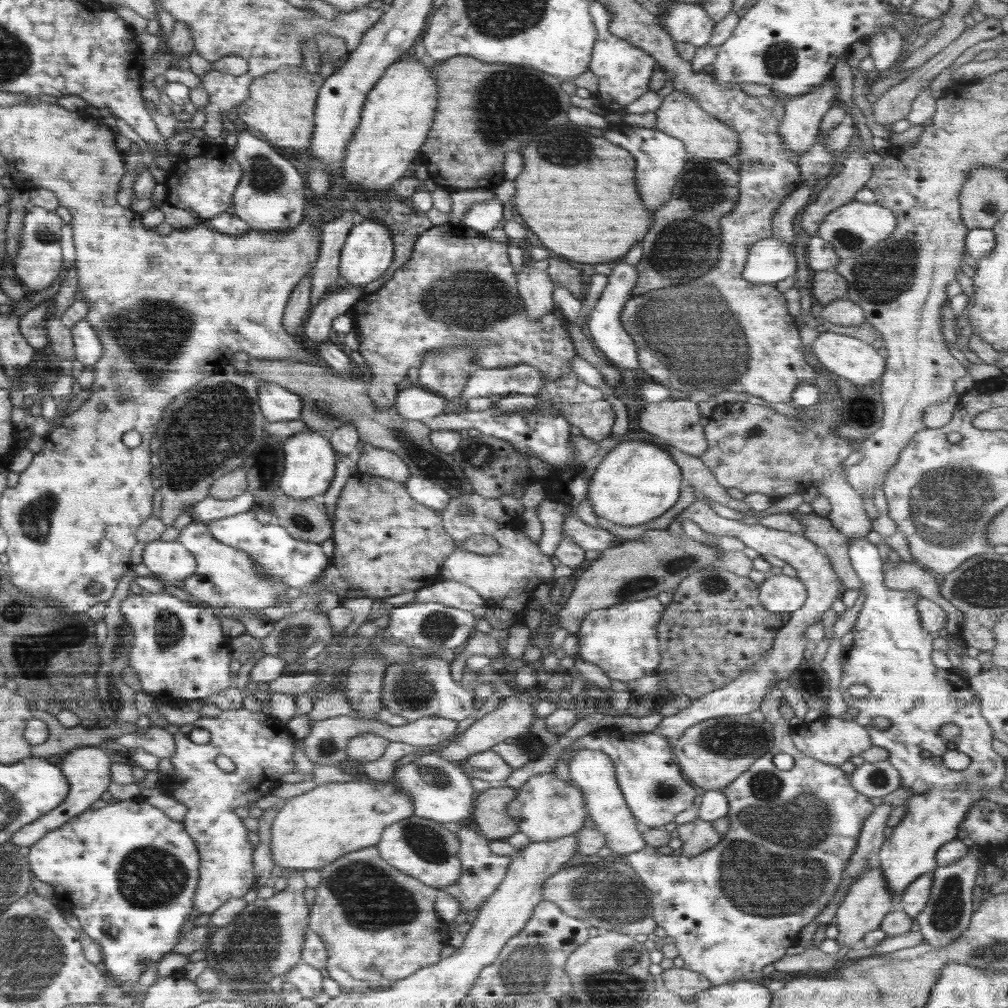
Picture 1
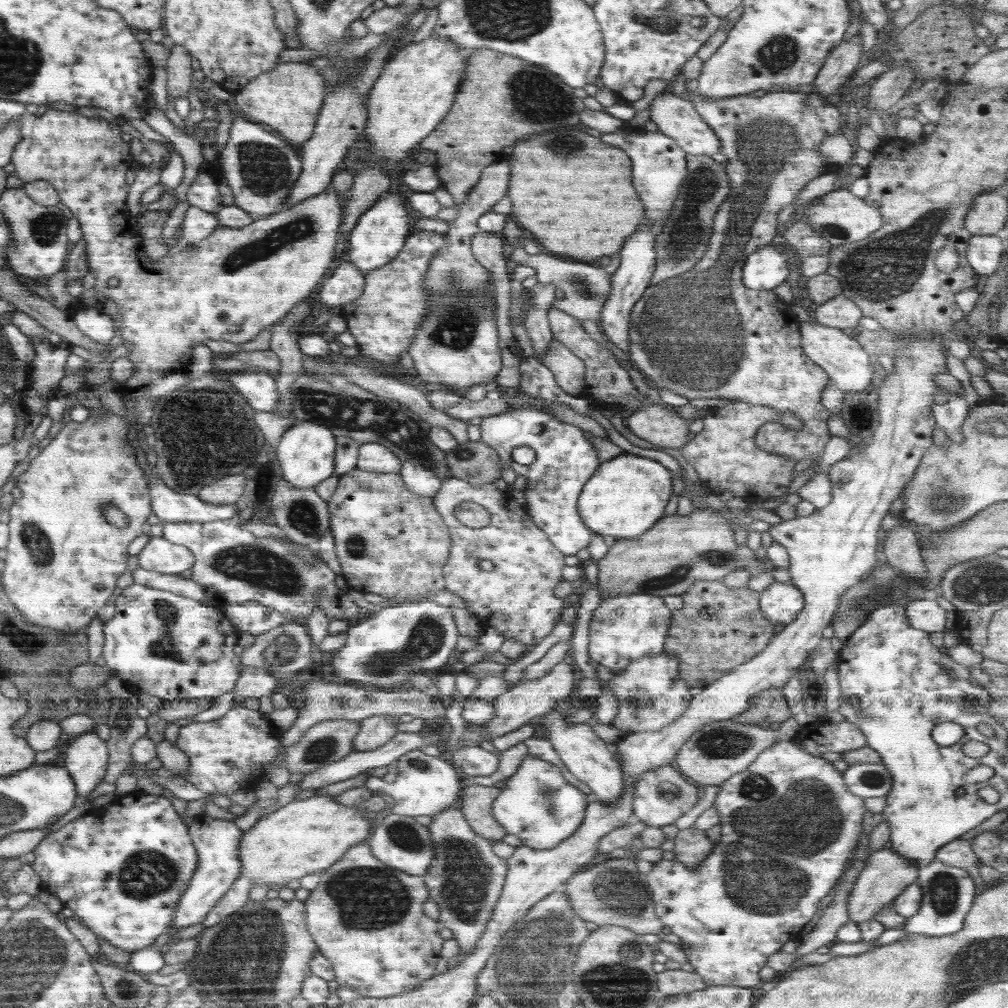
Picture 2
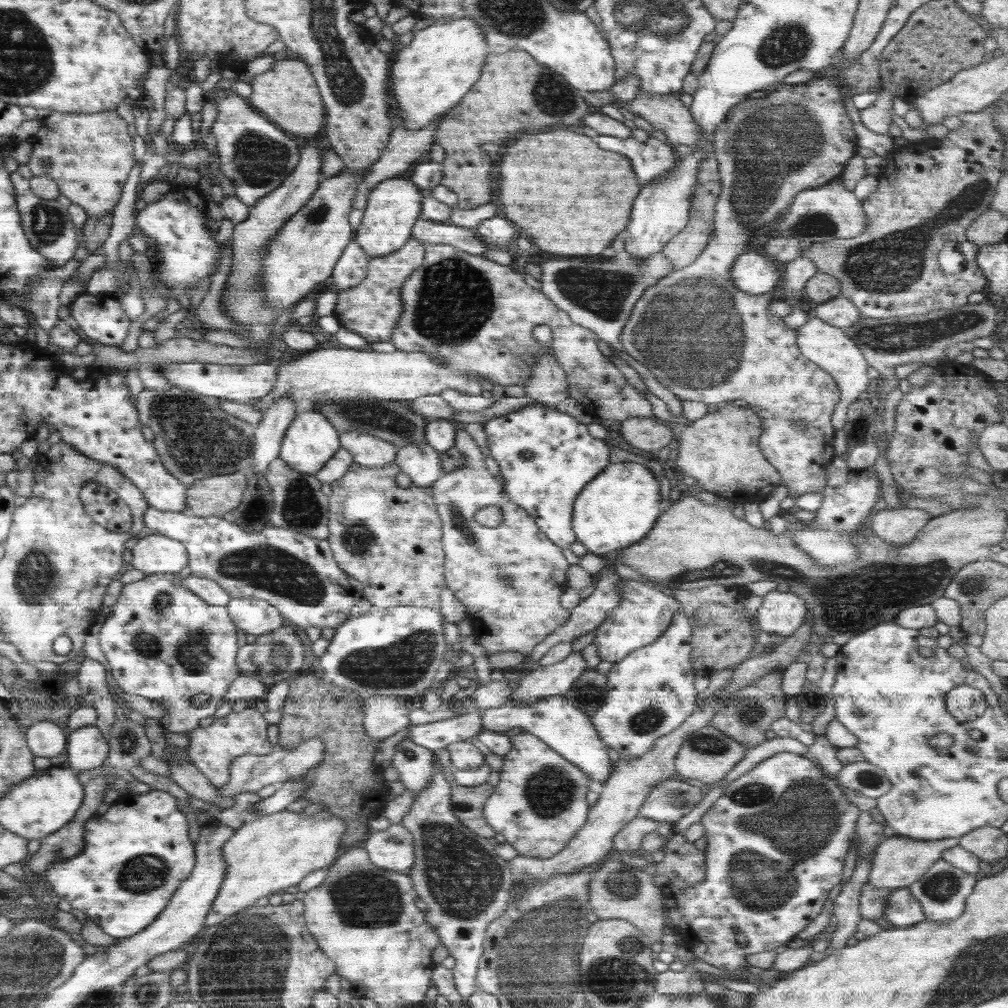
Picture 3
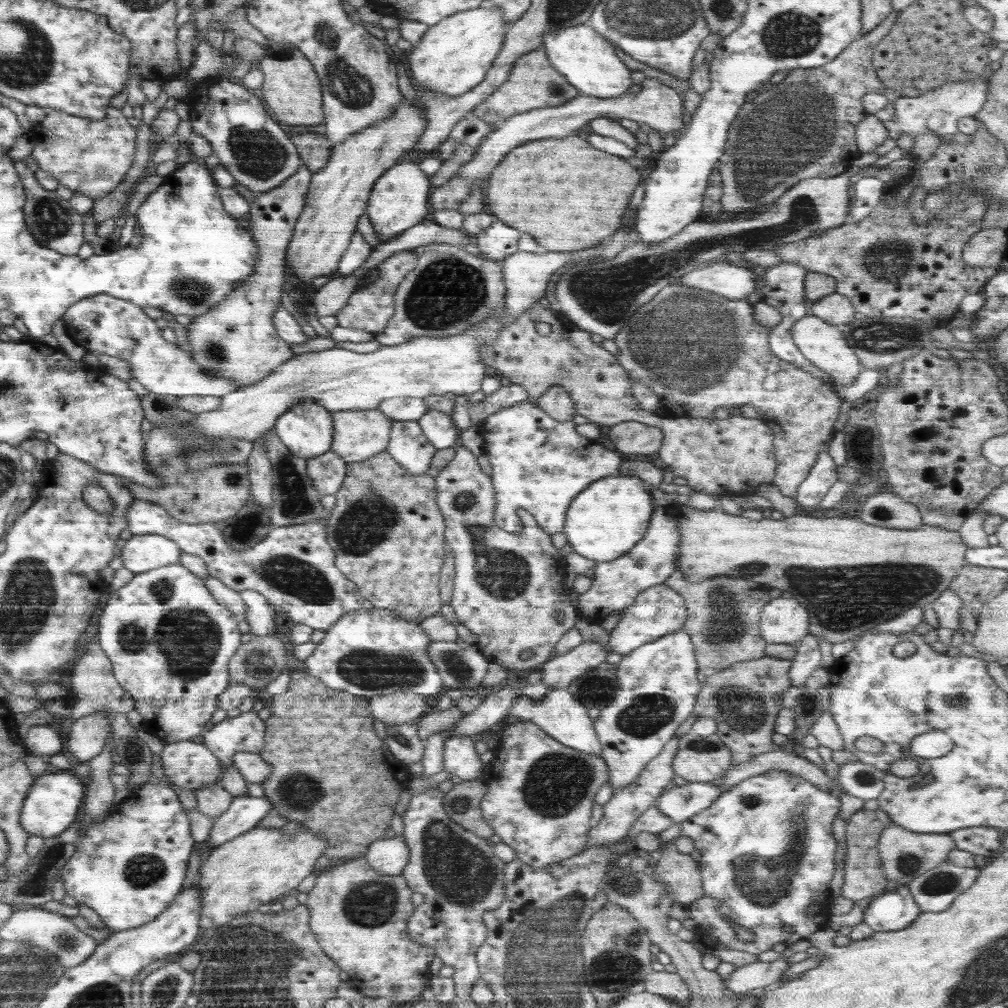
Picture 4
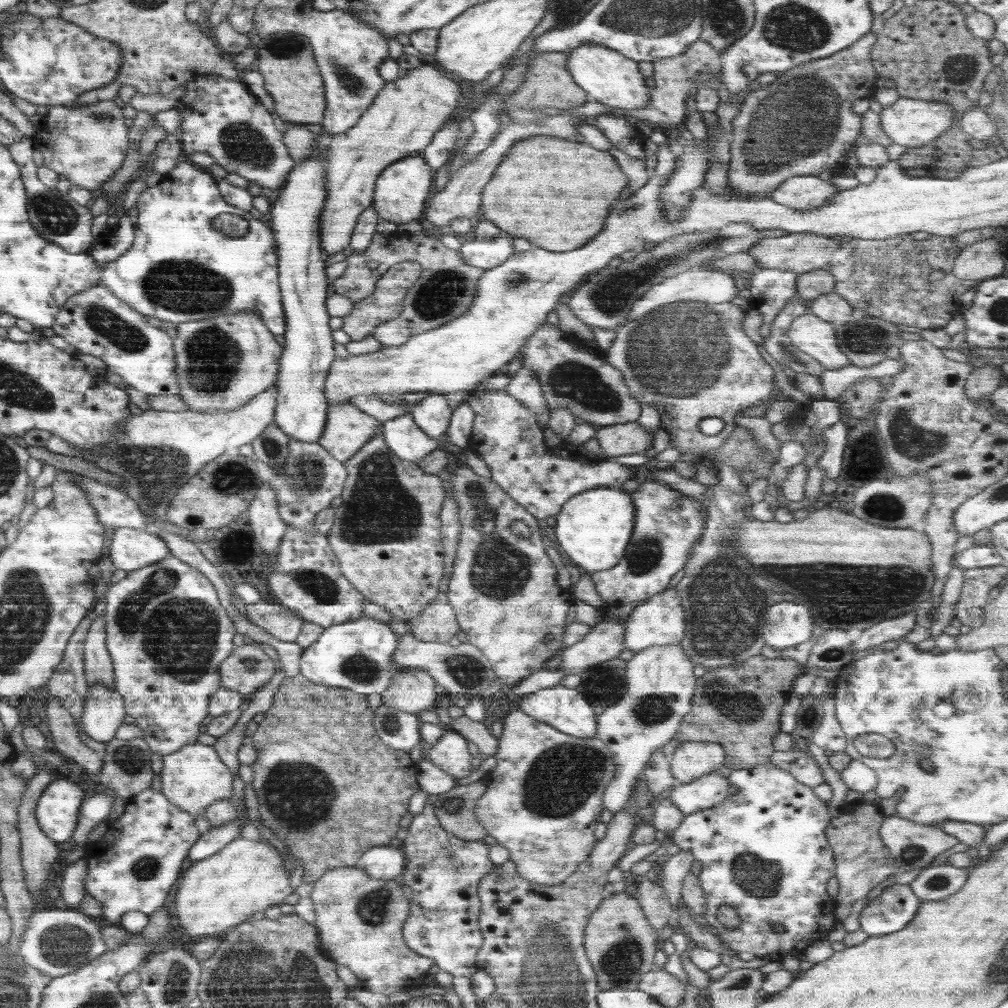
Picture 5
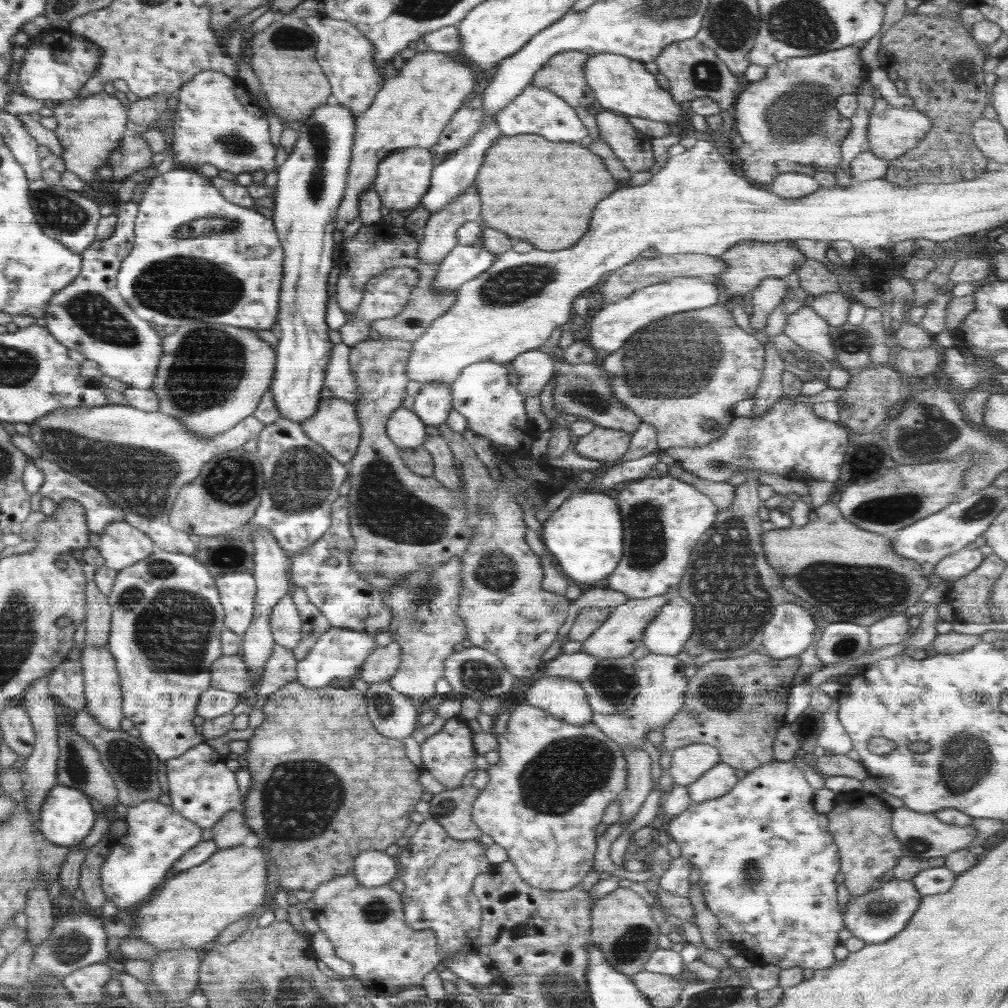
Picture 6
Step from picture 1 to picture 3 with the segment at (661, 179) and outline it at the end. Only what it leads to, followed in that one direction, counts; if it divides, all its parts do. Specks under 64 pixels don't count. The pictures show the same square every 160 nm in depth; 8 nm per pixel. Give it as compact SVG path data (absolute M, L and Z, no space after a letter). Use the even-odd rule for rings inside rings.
M599 135L594 138L600 148L624 154L634 168L641 186L647 185L660 177L667 177L678 170L680 157L674 146L668 145L655 137L647 142L638 142L632 137L620 139L614 136Z

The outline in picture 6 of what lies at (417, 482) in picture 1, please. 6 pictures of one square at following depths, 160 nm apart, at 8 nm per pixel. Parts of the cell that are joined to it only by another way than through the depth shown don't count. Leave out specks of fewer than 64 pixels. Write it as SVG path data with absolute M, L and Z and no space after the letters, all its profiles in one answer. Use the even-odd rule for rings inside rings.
M398 407L390 414L386 434L400 449L415 449L423 446L428 434L426 425L412 408Z

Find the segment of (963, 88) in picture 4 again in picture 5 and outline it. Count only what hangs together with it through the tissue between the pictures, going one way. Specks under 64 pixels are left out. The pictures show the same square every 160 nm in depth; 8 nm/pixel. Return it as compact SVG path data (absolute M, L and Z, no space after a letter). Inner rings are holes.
M900 98L886 106L880 112L880 127L893 144L900 144L908 148L921 147L944 134L958 122L952 113L952 107L942 101L920 101L912 98Z

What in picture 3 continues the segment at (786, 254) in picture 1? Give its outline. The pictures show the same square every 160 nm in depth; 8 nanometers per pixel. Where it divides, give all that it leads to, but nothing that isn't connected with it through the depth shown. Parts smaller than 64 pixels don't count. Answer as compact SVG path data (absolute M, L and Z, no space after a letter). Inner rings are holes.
M742 253L732 263L730 276L733 285L742 292L760 295L775 292L782 276L778 263L771 256L756 253Z

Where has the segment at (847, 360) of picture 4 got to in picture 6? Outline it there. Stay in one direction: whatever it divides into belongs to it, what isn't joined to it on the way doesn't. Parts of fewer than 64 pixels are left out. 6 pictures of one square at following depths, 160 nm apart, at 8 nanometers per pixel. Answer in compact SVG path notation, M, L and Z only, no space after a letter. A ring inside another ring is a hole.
M802 305L800 310L787 316L783 333L802 348L817 352L828 360L835 360L829 328L825 318L816 314L811 306Z

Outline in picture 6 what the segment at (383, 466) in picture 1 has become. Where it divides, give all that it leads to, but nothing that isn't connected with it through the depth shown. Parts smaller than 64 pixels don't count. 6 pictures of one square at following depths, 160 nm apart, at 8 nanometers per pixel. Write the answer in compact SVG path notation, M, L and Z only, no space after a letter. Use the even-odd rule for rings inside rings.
M323 398L317 406L316 412L303 420L299 425L304 434L317 442L338 462L347 464L356 454L357 446L361 437L361 424L358 422L356 407L350 401L341 398Z

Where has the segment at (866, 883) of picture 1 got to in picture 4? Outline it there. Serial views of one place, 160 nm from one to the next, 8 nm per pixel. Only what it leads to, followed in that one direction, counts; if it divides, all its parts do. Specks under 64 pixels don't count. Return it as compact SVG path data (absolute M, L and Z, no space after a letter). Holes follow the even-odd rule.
M900 825L885 828L880 833L877 847L885 877L902 885L907 885L920 874L940 866L948 860L949 852L956 849L954 839L949 834L915 833Z

